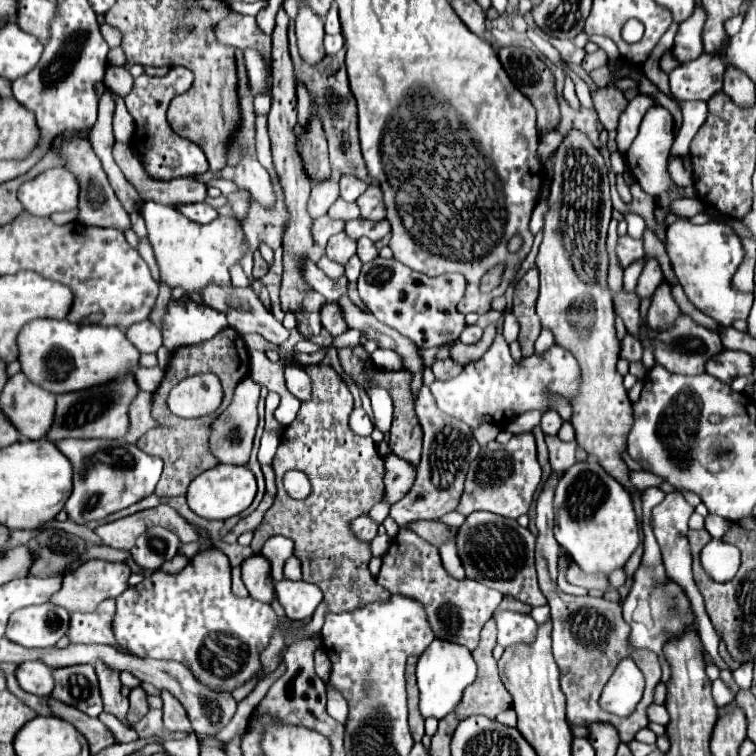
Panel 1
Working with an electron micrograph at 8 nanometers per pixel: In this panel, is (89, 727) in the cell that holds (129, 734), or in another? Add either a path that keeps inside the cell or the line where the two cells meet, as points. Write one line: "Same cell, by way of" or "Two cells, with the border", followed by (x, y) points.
Two cells, with the border (98, 717), (99, 720), (101, 720), (101, 722), (108, 728), (108, 730), (112, 732), (116, 744)

